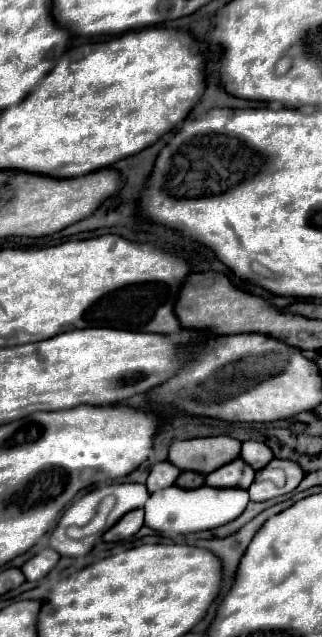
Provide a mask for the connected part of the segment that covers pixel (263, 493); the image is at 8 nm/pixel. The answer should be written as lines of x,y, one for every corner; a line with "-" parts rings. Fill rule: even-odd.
275,458
265,468
255,473
254,481
249,488
249,496
253,502
263,502
287,494
299,486
303,476
305,472
297,462

